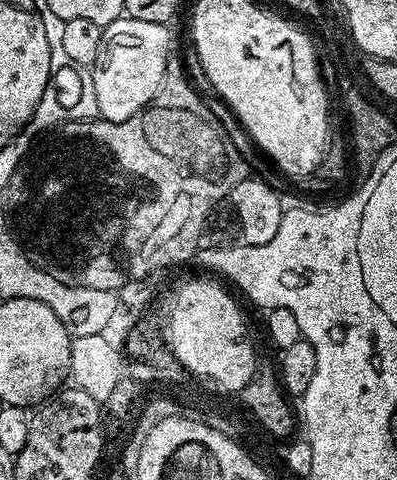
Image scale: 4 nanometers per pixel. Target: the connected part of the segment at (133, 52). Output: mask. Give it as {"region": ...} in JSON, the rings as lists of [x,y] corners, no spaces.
{"region":[[[128,17],[116,19],[103,28],[99,57],[95,57],[91,68],[100,118],[112,123],[127,121],[127,117],[139,113],[158,98],[157,90],[161,82],[162,87],[166,82],[165,70],[169,67],[169,30],[163,23]]]}

